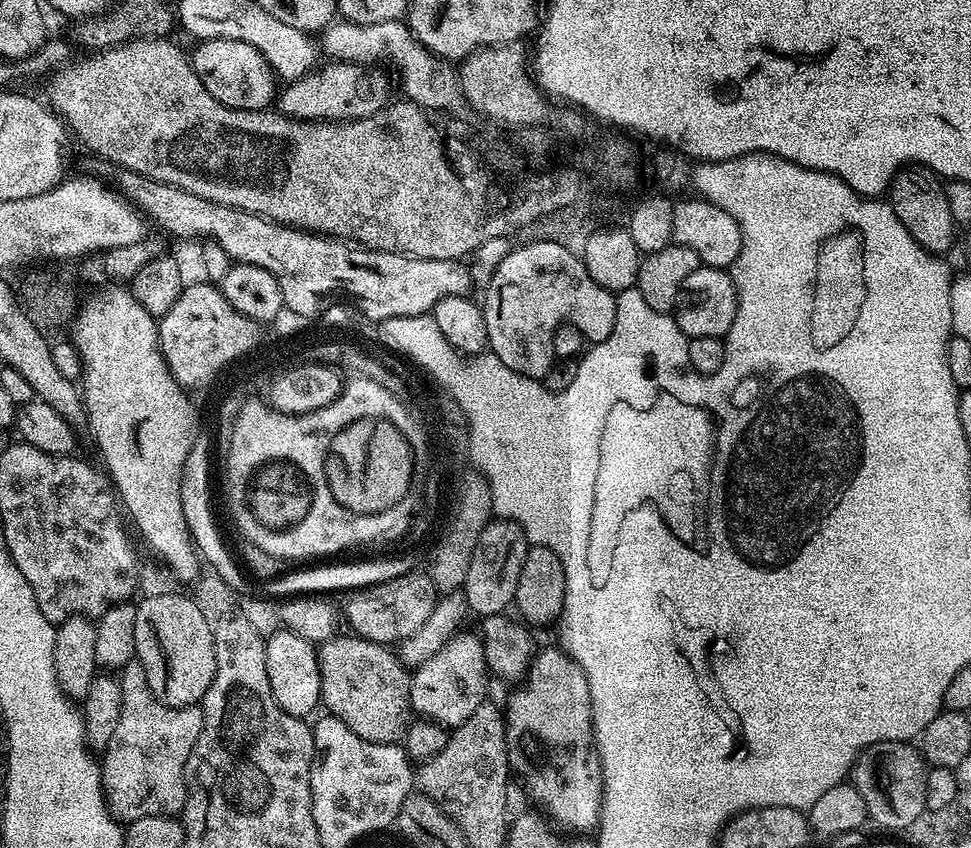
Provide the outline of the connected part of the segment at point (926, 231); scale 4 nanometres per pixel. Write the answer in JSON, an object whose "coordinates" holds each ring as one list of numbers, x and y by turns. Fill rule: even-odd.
{"coordinates":[[908,166,896,173,886,193,887,203,891,204,894,214,910,230,910,234,927,252,944,254,951,246,954,221,950,205,946,203,944,184,941,177,923,166]]}

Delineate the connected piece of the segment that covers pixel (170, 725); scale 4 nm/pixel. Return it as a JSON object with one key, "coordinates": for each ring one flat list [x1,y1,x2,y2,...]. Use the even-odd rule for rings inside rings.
{"coordinates":[[137,659,122,669,118,679,122,690,122,715,118,717,118,727,100,764,104,803,120,822,183,813,188,797,184,771,198,742,198,734,202,734,203,707,164,707,149,690,146,674]]}

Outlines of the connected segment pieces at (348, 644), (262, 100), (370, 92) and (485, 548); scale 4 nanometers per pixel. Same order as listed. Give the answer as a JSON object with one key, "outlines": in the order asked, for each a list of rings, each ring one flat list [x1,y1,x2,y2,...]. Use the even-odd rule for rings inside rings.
{"outlines":[[[355,634,337,635,319,645,320,695,322,704,331,715,339,718,358,738,375,744,394,744,403,737,413,715,410,686,412,677,409,669,402,663,399,655,391,647,362,640]],[[206,40,195,46,196,53,193,51,190,56,194,70,198,78,202,78,202,86,206,86,218,102,251,112,267,109,271,100,273,103,278,92,278,80,264,55,254,50,254,46,241,40]],[[328,62,325,65,325,68,317,67,301,80,291,81,285,87,288,89,279,93,279,111,291,116,293,120,335,122,373,116,389,103,388,80,382,73,376,72,380,70,365,70,363,67,343,62]],[[496,518,483,528,462,589,468,607,475,615,478,613,482,618,501,615,507,609,505,607,515,601,518,575,529,547,527,536,513,520]]]}

